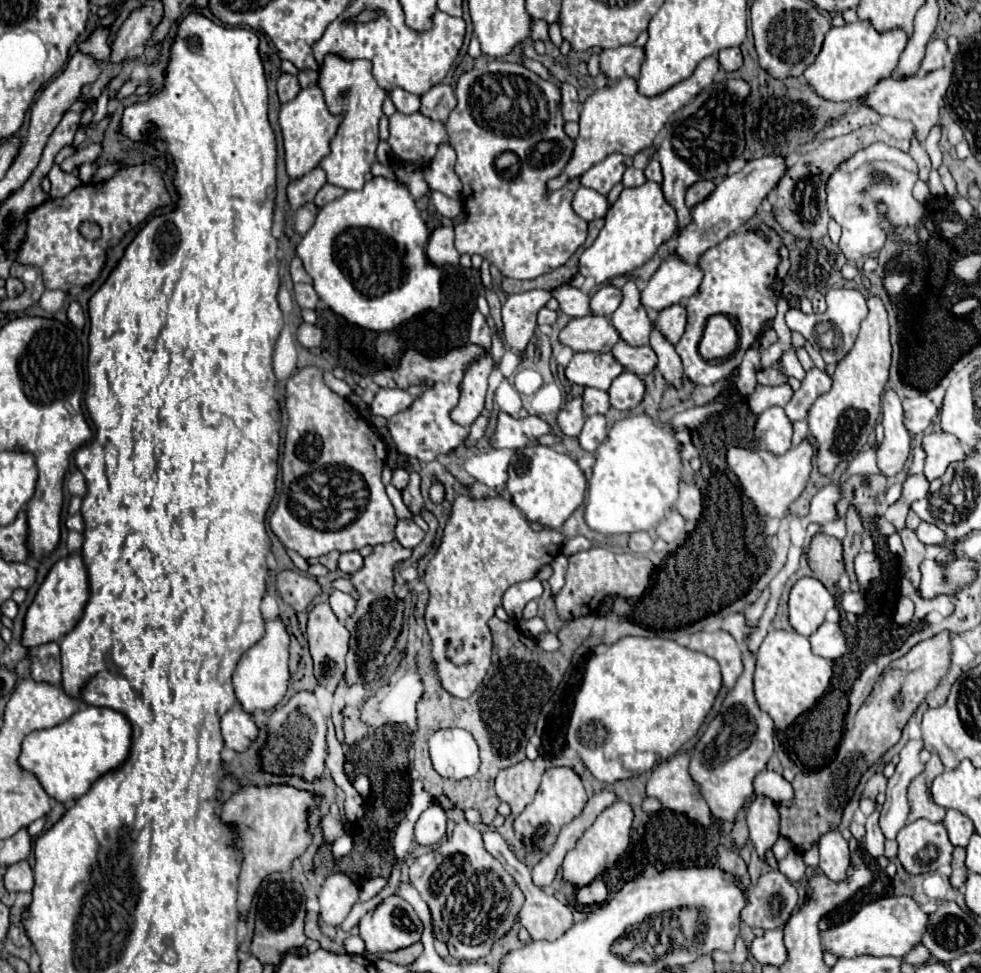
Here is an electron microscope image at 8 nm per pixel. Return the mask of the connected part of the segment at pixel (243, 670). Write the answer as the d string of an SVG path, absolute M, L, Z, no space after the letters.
M277 616L265 622L265 636L241 656L237 670L233 674L235 696L245 712L251 714L255 710L273 710L283 700L289 684L287 660L289 660L289 634L285 622Z

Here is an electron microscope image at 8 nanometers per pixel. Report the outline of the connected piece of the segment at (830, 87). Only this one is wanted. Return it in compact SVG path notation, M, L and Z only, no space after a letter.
M859 20L853 24L845 24L843 28L831 28L825 34L825 42L815 62L805 68L803 76L807 84L825 100L833 102L851 102L861 96L883 76L893 74L899 64L901 52L905 50L907 36L903 30L889 30L879 34L871 22Z

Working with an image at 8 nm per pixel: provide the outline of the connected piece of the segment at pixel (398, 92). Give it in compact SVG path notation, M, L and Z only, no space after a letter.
M395 88L393 92L389 92L389 98L393 100L395 108L397 108L399 112L403 112L403 114L413 114L413 112L417 112L417 110L419 110L419 104L421 104L415 94L409 94L409 92L401 90L401 88Z

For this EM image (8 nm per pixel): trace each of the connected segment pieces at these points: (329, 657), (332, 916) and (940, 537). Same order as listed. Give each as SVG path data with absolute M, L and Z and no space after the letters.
M327 602L317 604L309 612L309 622L307 622L307 638L309 638L309 652L313 658L313 672L319 682L329 692L335 692L339 682L343 680L345 672L345 654L347 654L347 642L349 642L349 632L347 628L335 618L333 610L329 608Z
M343 872L331 874L325 878L319 890L319 904L321 904L319 916L323 922L339 926L347 918L355 902L357 902L355 882Z
M921 522L921 524L917 526L915 534L917 534L917 538L919 538L923 544L943 544L943 542L945 542L945 534L943 534L937 526L933 526L933 524L929 524L929 522Z

